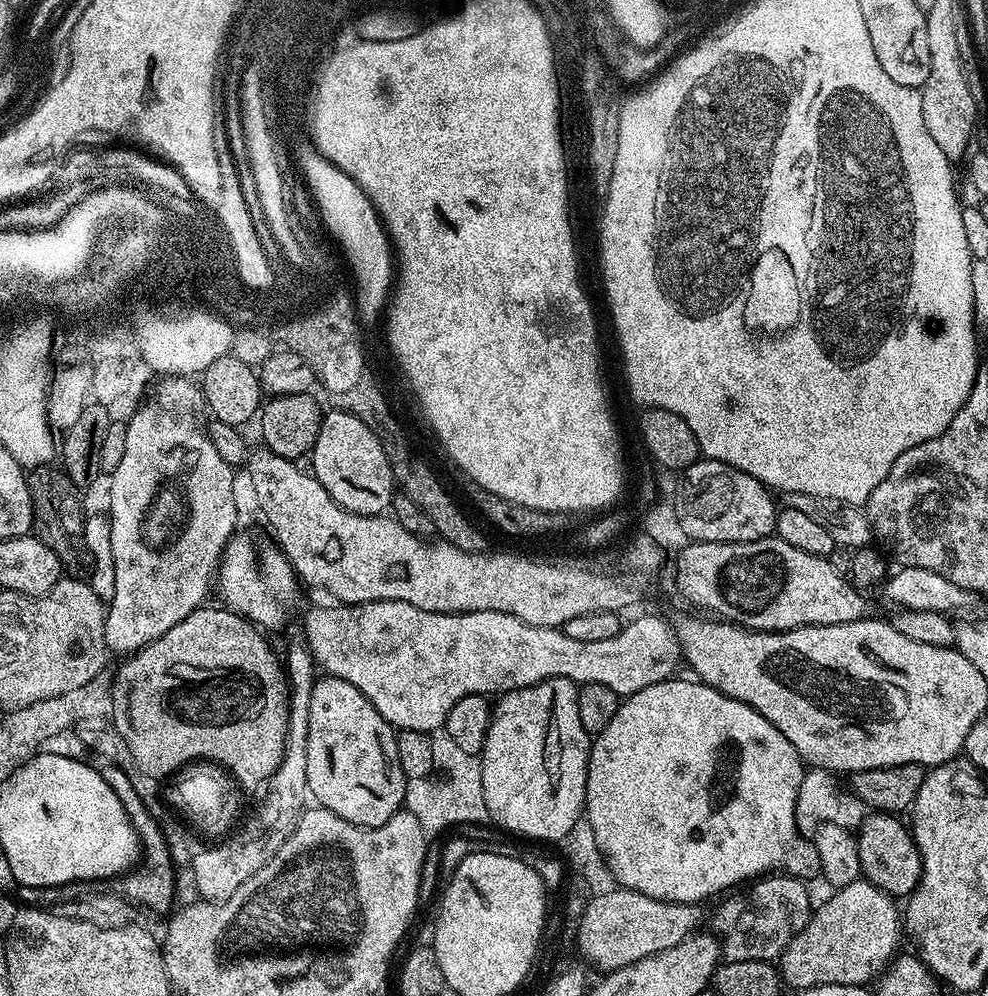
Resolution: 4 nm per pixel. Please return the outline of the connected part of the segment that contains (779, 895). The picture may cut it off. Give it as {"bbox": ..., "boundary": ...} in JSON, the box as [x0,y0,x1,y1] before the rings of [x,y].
{"bbox":[710,874,814,962],"boundary":[[[768,874],[757,879],[749,887],[753,887],[749,892],[744,892],[741,896],[729,895],[729,900],[710,916],[713,928],[711,931],[722,937],[723,959],[727,962],[772,962],[779,958],[792,937],[801,932],[812,917],[814,903],[812,904],[811,898],[808,897],[808,888],[804,884],[807,883],[795,876]]]}

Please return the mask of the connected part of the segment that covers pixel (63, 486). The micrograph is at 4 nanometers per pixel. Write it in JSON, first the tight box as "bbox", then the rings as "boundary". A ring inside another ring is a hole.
{"bbox":[27,466,86,566],"boundary":[[[41,466],[27,473],[32,499],[32,527],[34,535],[58,556],[64,566],[76,564],[85,555],[84,523],[86,511],[80,505],[81,489],[67,472],[56,466]],[[57,468],[57,469],[56,469]]]}

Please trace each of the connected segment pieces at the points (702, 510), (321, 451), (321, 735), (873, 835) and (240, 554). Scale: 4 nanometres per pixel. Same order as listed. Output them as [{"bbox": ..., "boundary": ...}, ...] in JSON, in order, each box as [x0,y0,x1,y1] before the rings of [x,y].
[{"bbox":[675,458,778,544],"boundary":[[[701,458],[691,464],[682,473],[679,491],[675,495],[678,521],[688,535],[689,541],[722,542],[723,544],[741,544],[764,540],[776,531],[776,514],[778,504],[772,501],[773,493],[765,484],[758,482],[750,474],[738,470],[734,466],[726,466],[717,460]]]},{"bbox":[310,410,394,516],"boundary":[[[339,410],[325,411],[320,421],[318,442],[314,442],[310,453],[311,460],[312,475],[328,491],[330,498],[334,498],[338,506],[359,516],[378,516],[389,511],[394,495],[392,467],[386,458],[386,450],[382,450],[382,442],[378,442],[374,430],[370,430],[370,426],[362,422],[362,418],[354,418],[354,414]]]},{"bbox":[306,675,406,828],"boundary":[[[321,675],[310,694],[310,734],[306,738],[306,778],[308,779],[308,790],[311,799],[319,807],[338,814],[338,818],[346,818],[346,822],[361,824],[364,828],[382,826],[382,822],[390,819],[395,812],[401,811],[402,805],[405,803],[406,781],[402,774],[402,762],[398,762],[396,733],[397,729],[388,724],[386,718],[382,718],[382,714],[378,714],[378,710],[374,710],[374,706],[368,701],[368,697],[363,696],[358,688],[350,686],[350,682],[346,682],[337,676]]]},{"bbox":[855,811,922,898],"boundary":[[[873,811],[855,833],[863,879],[893,898],[907,898],[918,886],[922,874],[922,858],[909,825],[899,815]]]},{"bbox":[218,535,296,629],"boundary":[[[233,535],[220,557],[218,588],[221,588],[220,596],[224,599],[221,601],[261,629],[280,628],[296,608],[296,571],[279,547],[264,548],[260,557],[256,557],[255,542],[248,536],[240,535]]]}]

